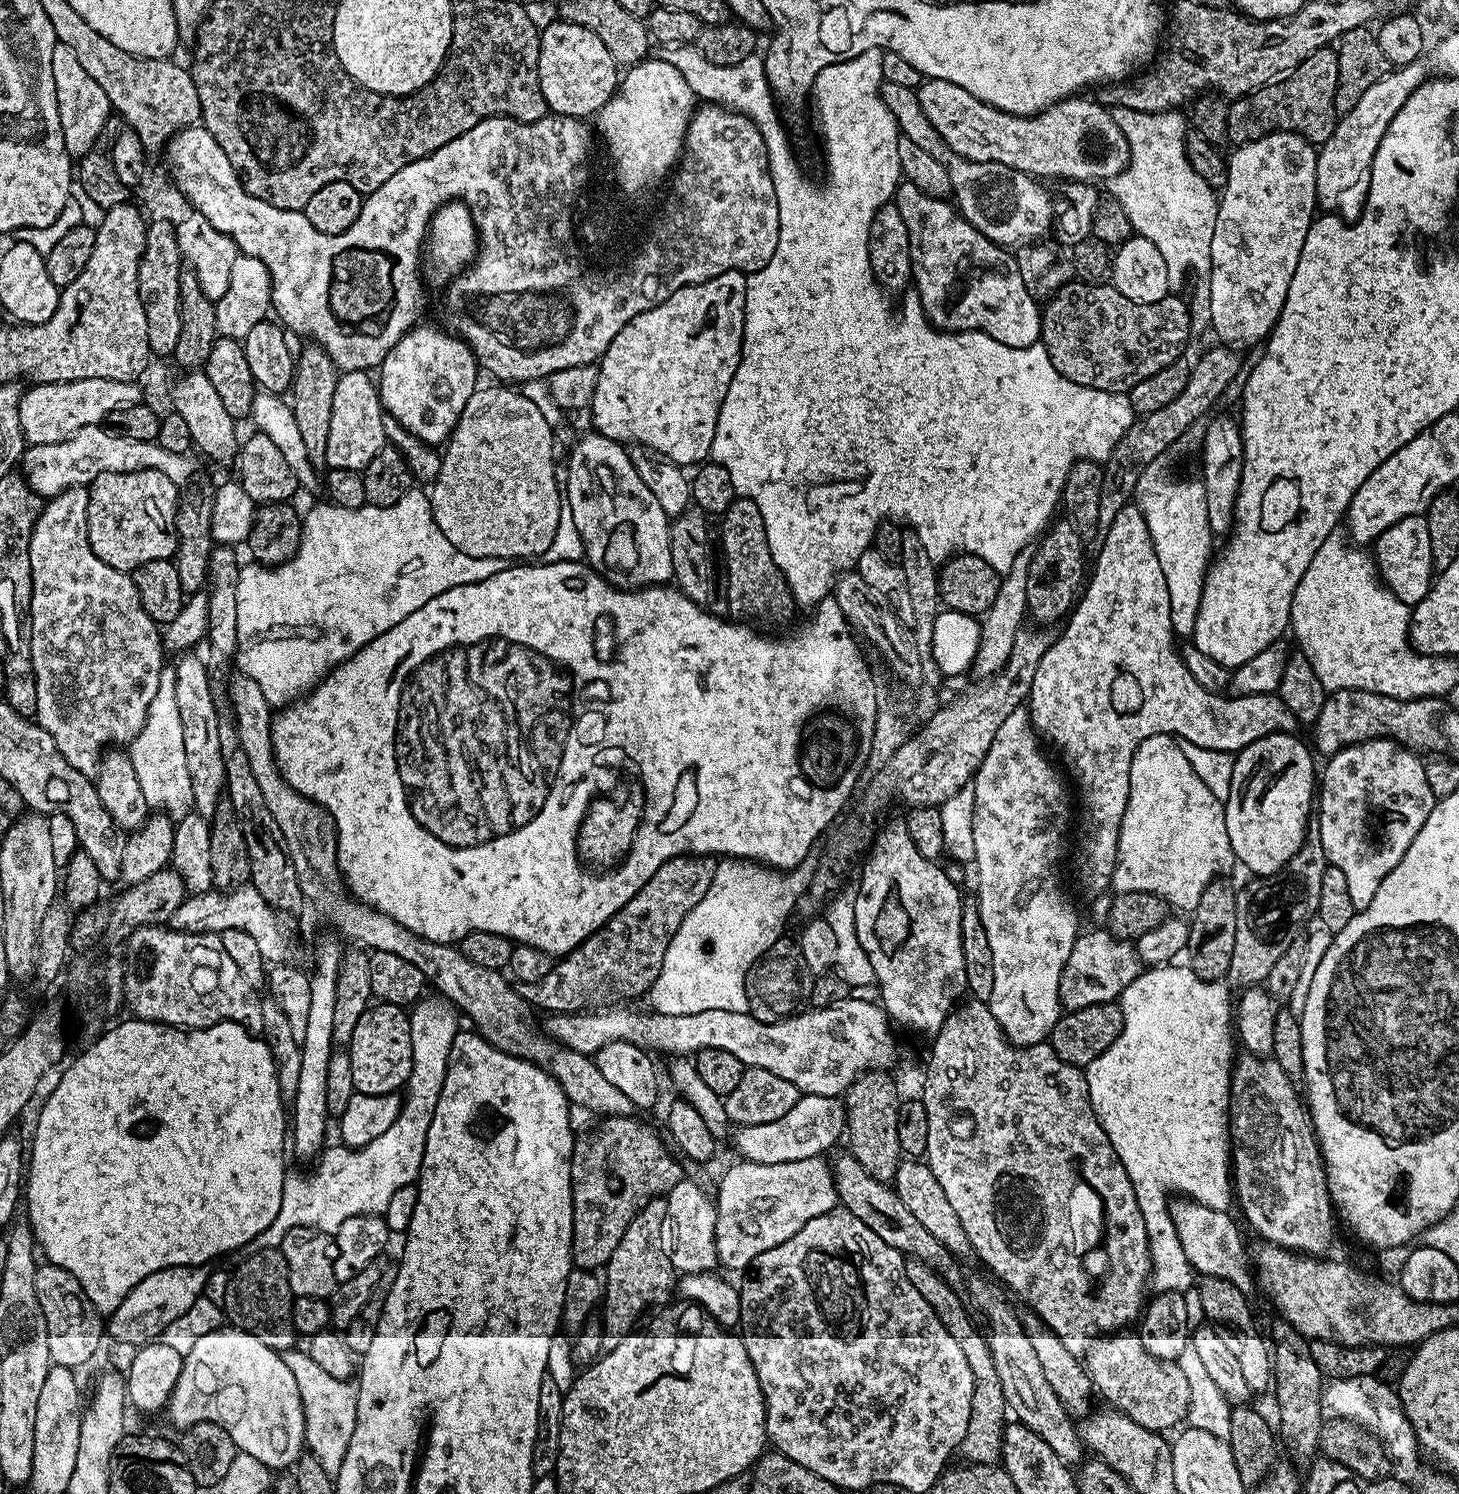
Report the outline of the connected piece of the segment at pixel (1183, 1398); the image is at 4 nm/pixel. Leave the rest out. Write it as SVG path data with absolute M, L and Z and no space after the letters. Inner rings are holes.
M1100 1334L1095 1337L1092 1349L1088 1352L1086 1359L1086 1371L1092 1380L1093 1389L1105 1396L1107 1403L1115 1408L1117 1412L1126 1414L1138 1426L1142 1426L1151 1432L1161 1434L1167 1433L1167 1428L1175 1426L1179 1420L1187 1417L1190 1406L1190 1387L1186 1377L1176 1362L1165 1362L1156 1360L1142 1346L1139 1335L1124 1336L1128 1334Z

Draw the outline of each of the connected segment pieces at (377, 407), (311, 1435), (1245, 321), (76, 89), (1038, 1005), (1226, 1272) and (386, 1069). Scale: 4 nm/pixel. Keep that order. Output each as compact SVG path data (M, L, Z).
M346 372L334 386L334 406L330 406L330 438L326 438L328 468L360 472L385 447L386 413L380 403L378 384L368 372Z
M289 1350L283 1353L286 1366L290 1366L290 1374L294 1374L294 1382L298 1384L298 1394L304 1407L304 1438L307 1451L314 1458L318 1458L318 1466L326 1470L330 1477L336 1477L342 1466L342 1458L346 1458L346 1446L350 1446L350 1434L354 1434L354 1422L358 1414L358 1402L356 1401L356 1384L352 1380L343 1380L334 1374L328 1374L310 1358L307 1351Z
M1272 132L1268 136L1239 145L1235 151L1226 160L1228 180L1218 196L1214 238L1210 242L1210 328L1213 333L1216 331L1216 336L1220 339L1217 341L1225 345L1259 345L1267 341L1272 327L1282 314L1282 306L1290 290L1290 278L1294 278L1294 270L1298 270L1298 254L1302 254L1302 242L1306 242L1306 234L1318 208L1318 152L1309 140L1302 138L1297 132Z
M56 43L52 55L52 69L64 146L73 158L85 156L97 140L105 135L104 127L108 124L108 115L111 117L114 112L112 103L106 98L106 90L102 90L102 86L98 86L98 82L94 82L94 78L90 78L86 70L82 70L82 62L78 62L70 46Z
M1027 707L1016 708L1014 714L1008 715L1006 722L998 726L998 734L994 734L994 742L990 742L990 750L984 755L970 784L974 794L974 869L976 892L980 895L978 907L986 938L990 938L990 954L994 954L994 990L990 990L986 1003L1002 1026L1005 1038L1021 1046L1045 1043L1060 1021L1060 975L1082 928L1075 906L1064 893L1060 868L1056 865L1064 852L1064 835L1072 820L1069 785L1061 769L1056 769L1044 757L1040 744L1041 737L1032 727Z
M1176 1198L1171 1201L1174 1228L1182 1242L1183 1254L1190 1261L1193 1271L1211 1279L1227 1280L1244 1295L1253 1295L1256 1280L1246 1258L1244 1236L1240 1228L1231 1220L1228 1212L1215 1212L1210 1206L1199 1204L1191 1198Z
M380 1002L375 1006L369 1006L362 1014L362 1018L358 1018L358 1026L354 1026L352 1041L346 1046L350 1058L350 1070L354 1070L354 1086L357 1092L362 1094L399 1093L407 1085L408 1076L412 1073L412 1047L410 1046L408 1017L409 1013L401 1005Z

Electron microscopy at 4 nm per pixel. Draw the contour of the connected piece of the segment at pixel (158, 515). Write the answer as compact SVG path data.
M158 470L103 472L87 489L86 538L98 558L129 574L151 560L172 560L176 554L178 486Z

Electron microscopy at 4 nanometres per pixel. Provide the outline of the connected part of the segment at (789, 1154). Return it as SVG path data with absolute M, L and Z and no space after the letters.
M804 1094L778 1122L741 1124L731 1133L730 1141L749 1164L796 1162L802 1158L823 1157L827 1148L841 1143L846 1132L846 1104L839 1096Z

